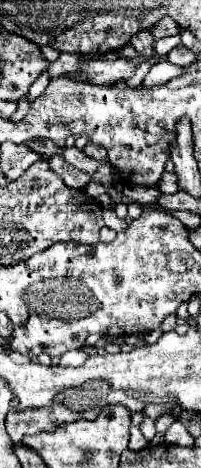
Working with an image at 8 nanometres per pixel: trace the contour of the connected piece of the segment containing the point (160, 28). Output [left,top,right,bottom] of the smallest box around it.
[153,18,179,40]

